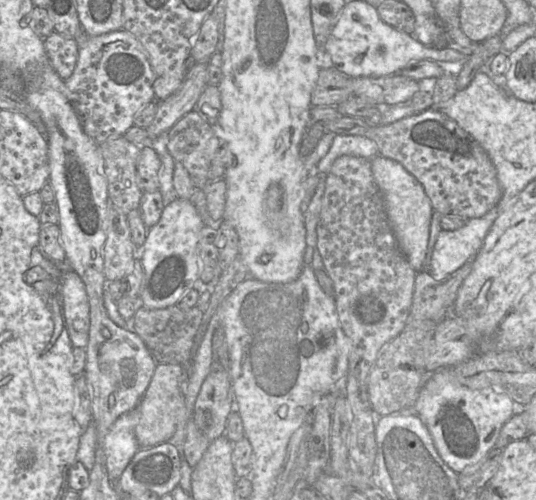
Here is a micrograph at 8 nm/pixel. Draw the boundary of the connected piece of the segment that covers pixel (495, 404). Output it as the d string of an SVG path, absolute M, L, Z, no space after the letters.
M443 368L430 373L419 391L413 410L427 427L441 459L458 474L467 466L480 461L492 449L500 429L513 415L514 403L518 403L513 402L505 393L492 388L475 390L461 386L448 369Z

